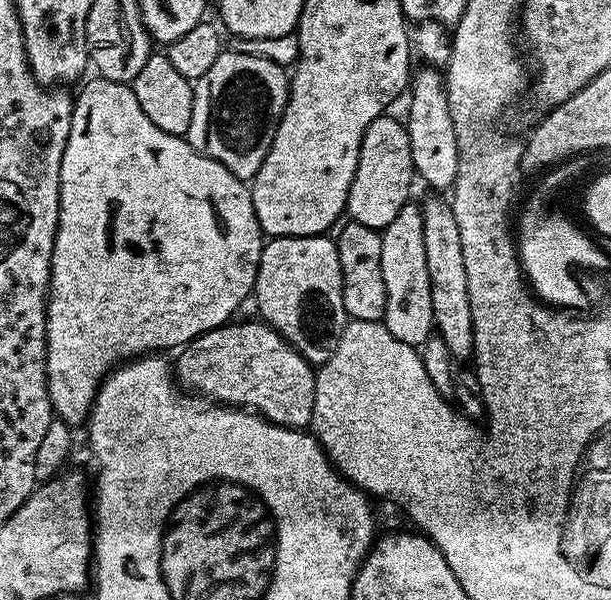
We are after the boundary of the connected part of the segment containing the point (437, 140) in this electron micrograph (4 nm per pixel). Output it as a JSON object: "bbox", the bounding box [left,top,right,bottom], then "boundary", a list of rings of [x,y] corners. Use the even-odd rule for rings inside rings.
{"bbox":[405,67,458,191],"boundary":[[[422,67],[410,78],[408,97],[410,93],[410,121],[405,122],[408,131],[408,143],[412,147],[412,163],[414,172],[419,178],[422,177],[431,185],[434,191],[453,190],[458,174],[458,140],[456,139],[456,127],[452,123],[452,111],[446,94],[446,78],[437,68]]]}

